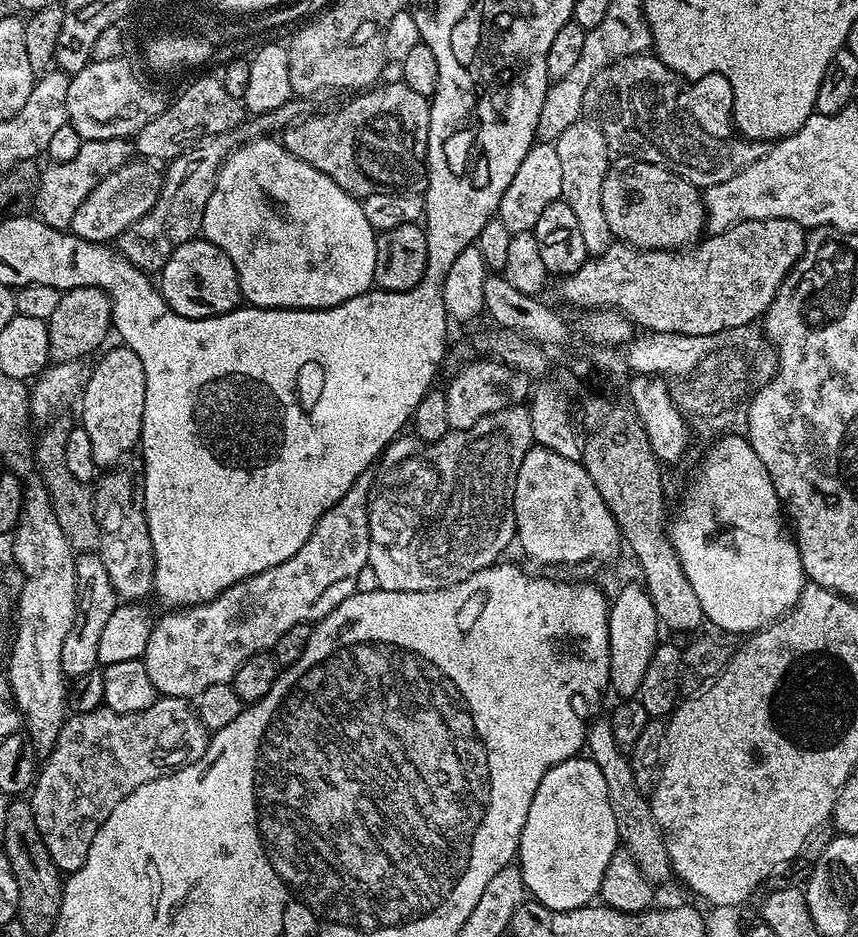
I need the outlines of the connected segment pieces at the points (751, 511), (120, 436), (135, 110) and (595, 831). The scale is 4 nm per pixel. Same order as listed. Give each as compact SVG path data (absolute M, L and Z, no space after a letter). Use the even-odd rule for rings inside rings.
M724 434L717 439L720 441L717 442L716 449L705 458L700 473L693 478L692 485L680 504L680 509L677 512L675 509L670 528L672 532L692 532L696 535L696 580L688 581L690 586L694 586L694 594L701 597L706 594L704 615L707 623L717 624L724 632L755 634L795 609L804 592L806 577L800 551L786 527L774 482L766 466L762 466L762 458L758 458L747 439L743 435L736 435L740 434Z
M127 346L112 348L93 368L87 373L82 389L82 395L79 397L80 420L79 427L86 430L90 438L91 453L94 454L94 462L97 469L107 470L120 463L129 455L128 452L134 449L140 442L140 431L144 421L144 407L146 406L146 374L142 370L142 358L134 350Z
M124 56L116 59L98 61L92 60L84 69L73 73L64 92L65 115L69 125L77 135L85 140L105 140L106 138L127 139L136 135L146 122L157 117L168 105L168 98L158 90L144 84L134 76L131 64Z
M591 758L580 759L563 760L544 775L534 802L530 802L530 814L526 814L526 826L522 826L520 835L518 867L525 889L531 899L555 912L589 907L599 897L606 862L610 862L619 841L614 810L610 810L610 798L606 794L606 778L602 778L602 770L598 770Z

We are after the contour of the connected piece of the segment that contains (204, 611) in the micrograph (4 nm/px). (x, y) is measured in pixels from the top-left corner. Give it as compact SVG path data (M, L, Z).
M365 474L358 477L354 482L354 486L350 486L350 490L346 490L346 494L342 494L342 498L338 498L338 502L334 502L334 506L330 510L326 510L326 514L322 514L322 518L318 518L318 522L312 531L312 539L307 540L302 546L302 550L298 550L298 554L294 554L286 562L282 562L273 568L262 570L253 576L247 576L244 580L238 581L234 586L227 588L222 594L218 594L213 600L207 600L205 604L194 604L190 608L182 608L179 610L168 610L164 617L158 619L152 625L152 632L148 636L146 642L146 650L142 657L146 672L149 675L150 682L153 683L155 691L160 696L183 696L185 698L194 698L202 690L206 690L206 686L214 686L215 684L226 684L231 681L235 672L239 670L244 662L252 655L259 652L268 652L277 642L278 638L282 638L282 634L286 634L286 630L290 630L299 624L315 625L317 622L329 616L331 612L346 598L350 598L356 593L356 583L358 582L358 573L363 568L368 567L368 555L370 554L370 518L368 517L368 498L372 495L373 477Z

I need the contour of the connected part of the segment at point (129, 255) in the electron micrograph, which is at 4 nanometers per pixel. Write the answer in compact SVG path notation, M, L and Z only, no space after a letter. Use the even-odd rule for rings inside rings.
M212 140L207 141L207 144L216 146L216 154L212 156L210 152L198 154L202 157L202 164L196 164L198 170L194 170L194 174L186 178L186 184L173 183L173 188L170 190L168 188L143 218L118 237L120 255L145 273L151 274L152 271L155 273L163 268L168 256L179 244L185 244L187 240L197 239L201 235L200 220L204 216L206 202L216 185L217 172L214 171L214 166L221 165L218 163L218 156L222 152L227 152L225 148L222 148L222 142L220 142L220 148Z

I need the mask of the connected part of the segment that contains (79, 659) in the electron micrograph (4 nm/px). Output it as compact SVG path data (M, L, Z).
M99 555L76 556L76 595L78 611L62 642L60 658L60 668L68 678L90 674L98 668L98 642L102 639L102 626L106 626L112 611L118 607L116 591L110 586L110 574L106 574L106 566L102 566Z

